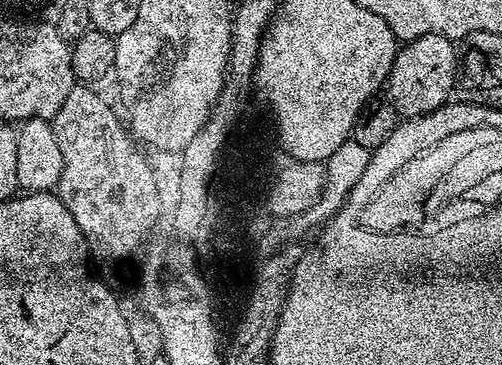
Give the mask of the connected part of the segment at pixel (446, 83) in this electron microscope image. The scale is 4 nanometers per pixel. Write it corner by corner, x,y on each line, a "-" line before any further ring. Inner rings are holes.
440,34
421,36
412,42
402,43
396,49
395,59
391,65
391,71
385,83
386,97
395,106
395,110
403,118
416,118
425,116
437,108
441,108
446,102
452,101
453,91
457,86
457,46
452,39

